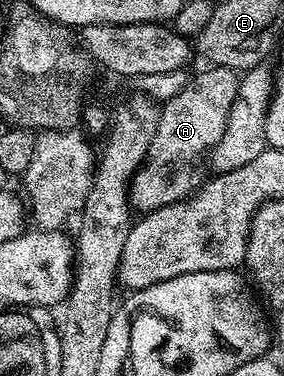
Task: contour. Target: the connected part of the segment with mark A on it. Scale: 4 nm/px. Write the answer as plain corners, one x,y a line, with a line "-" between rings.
212,73
216,74
200,74
197,78
195,75
188,83
182,101
169,105
161,113
160,123
156,125
156,135
148,149
148,157
132,177
130,202
137,211
156,210
179,202
188,198
195,189
196,174
192,168
194,161
202,152
207,153
215,146
224,134
228,114
240,87
239,73

